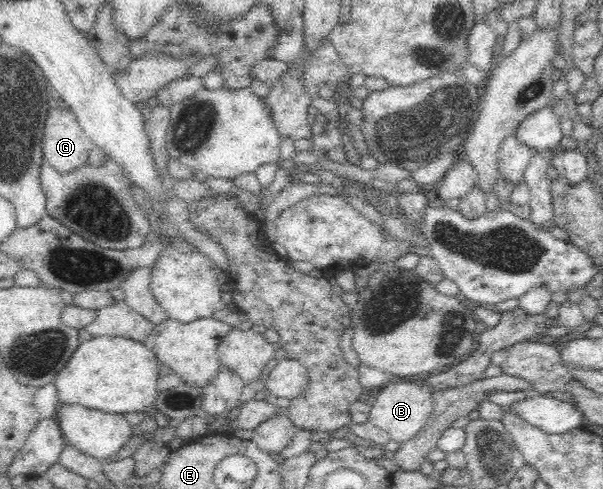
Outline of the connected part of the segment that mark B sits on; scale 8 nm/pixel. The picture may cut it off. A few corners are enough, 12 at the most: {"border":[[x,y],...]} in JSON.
{"border":[[413,380],[368,390],[370,421],[405,443],[433,411]]}

